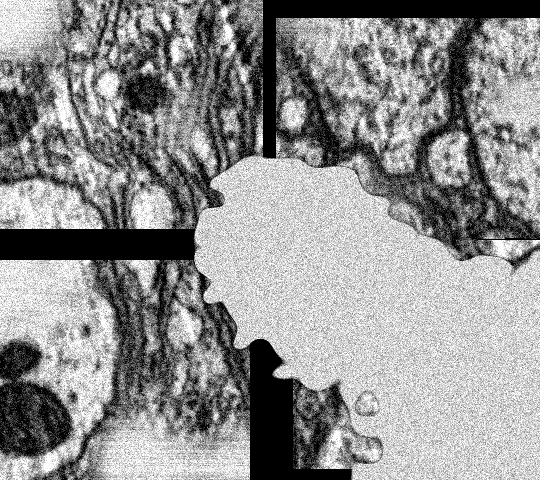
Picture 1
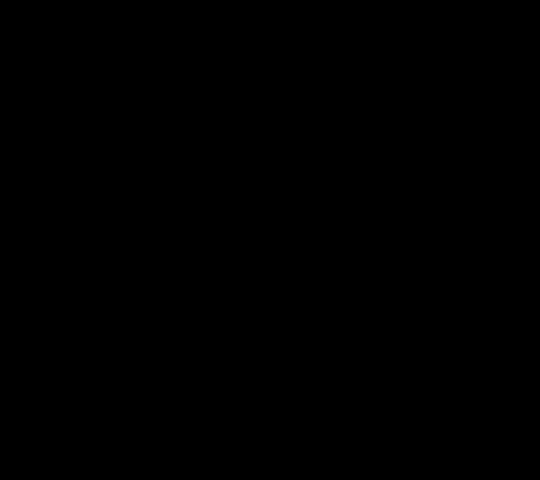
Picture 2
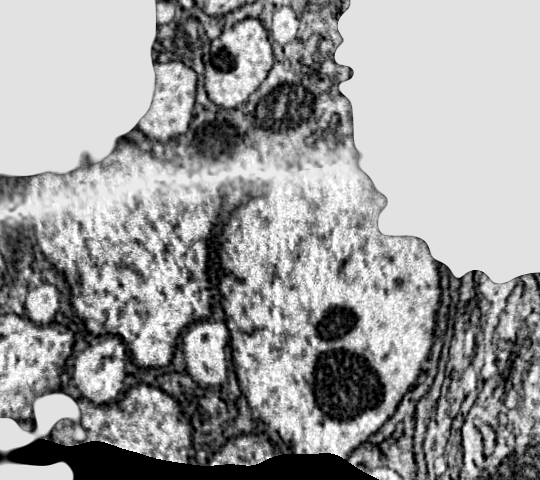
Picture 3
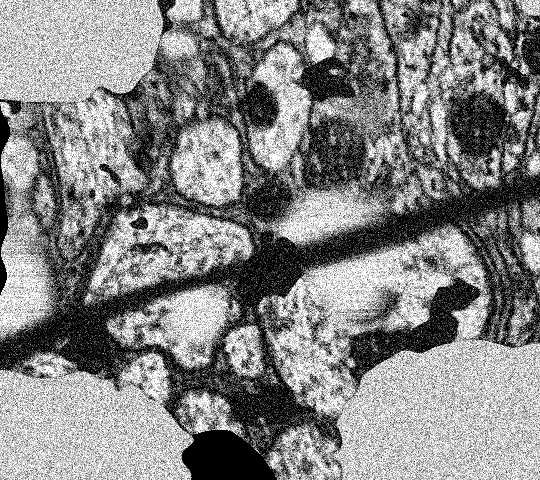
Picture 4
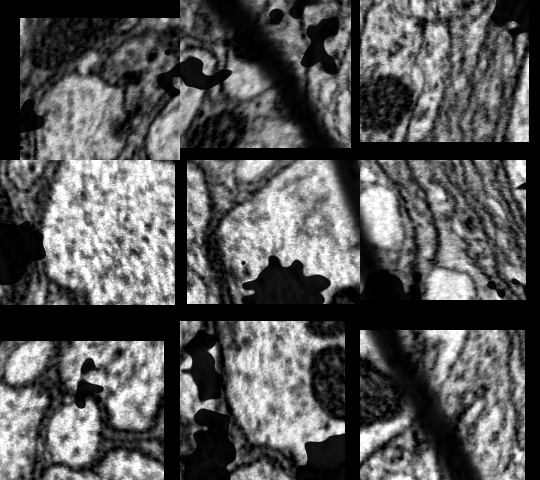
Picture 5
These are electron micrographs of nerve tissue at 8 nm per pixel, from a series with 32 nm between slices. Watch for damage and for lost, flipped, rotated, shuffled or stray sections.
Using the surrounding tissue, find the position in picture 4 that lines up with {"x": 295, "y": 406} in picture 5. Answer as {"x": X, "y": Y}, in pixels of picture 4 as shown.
{"x": 336, "y": 381}

